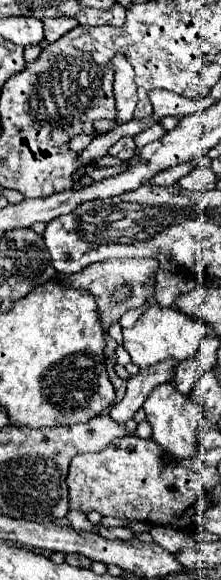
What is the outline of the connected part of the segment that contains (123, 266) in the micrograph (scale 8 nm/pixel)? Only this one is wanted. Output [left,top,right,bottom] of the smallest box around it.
[58,258,158,330]

